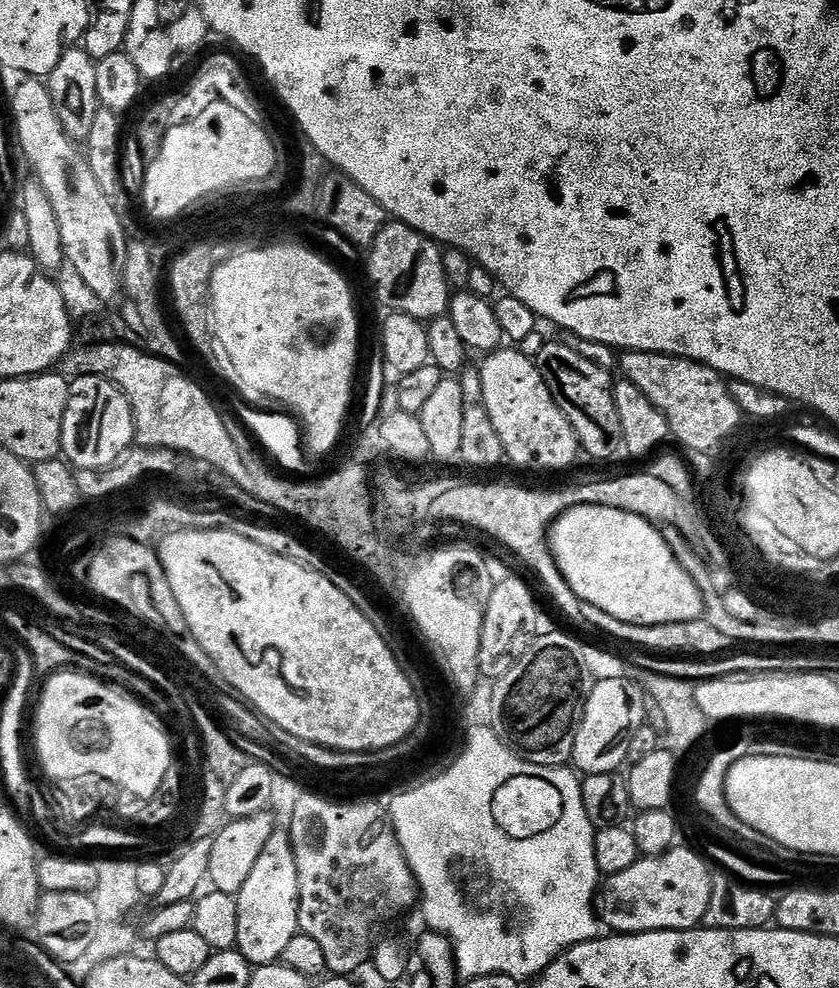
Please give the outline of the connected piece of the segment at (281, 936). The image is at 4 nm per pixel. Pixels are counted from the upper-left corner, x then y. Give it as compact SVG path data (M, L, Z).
M273 831L266 846L262 846L262 854L258 854L258 862L254 862L254 870L250 870L250 878L246 878L246 886L242 886L235 898L238 906L236 948L247 958L249 965L277 963L290 938L300 932L298 862L294 862L294 850L287 831Z

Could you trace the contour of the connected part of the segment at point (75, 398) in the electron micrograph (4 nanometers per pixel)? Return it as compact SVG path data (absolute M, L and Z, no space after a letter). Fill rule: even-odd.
M77 376L71 381L66 402L66 414L62 422L62 456L73 469L103 473L111 469L133 447L136 427L130 406L120 391L101 376Z

